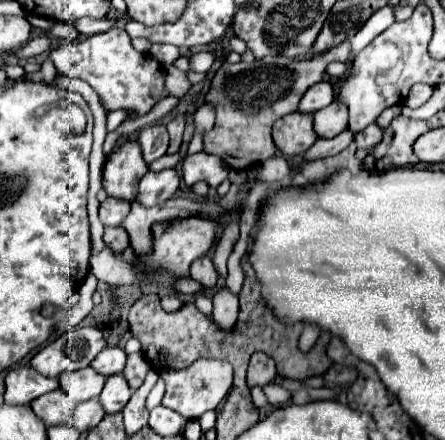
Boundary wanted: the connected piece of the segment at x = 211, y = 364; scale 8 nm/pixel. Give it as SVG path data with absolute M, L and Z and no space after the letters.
M201 358L201 360L193 362L187 368L181 368L181 370L165 368L161 372L161 378L167 384L167 392L165 392L165 398L163 398L161 404L179 412L187 420L195 420L203 412L215 410L217 404L227 396L227 392L231 388L231 380L233 380L233 368L231 368L229 362L223 362L223 360Z

